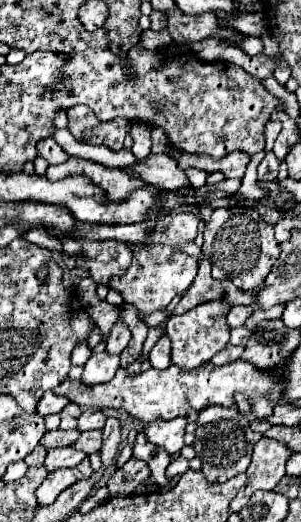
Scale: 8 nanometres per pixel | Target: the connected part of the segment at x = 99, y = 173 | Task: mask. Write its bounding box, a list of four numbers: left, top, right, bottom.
[46,157,156,201]

